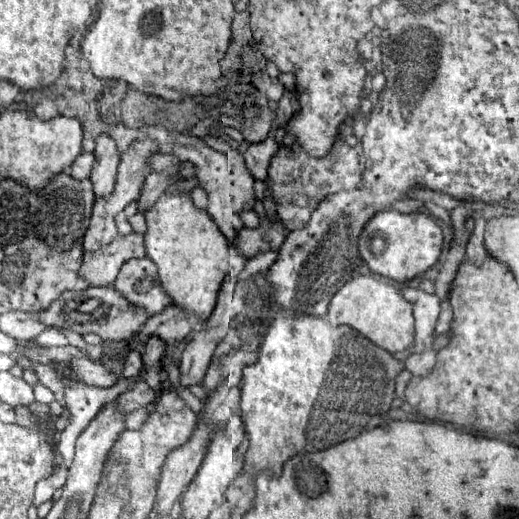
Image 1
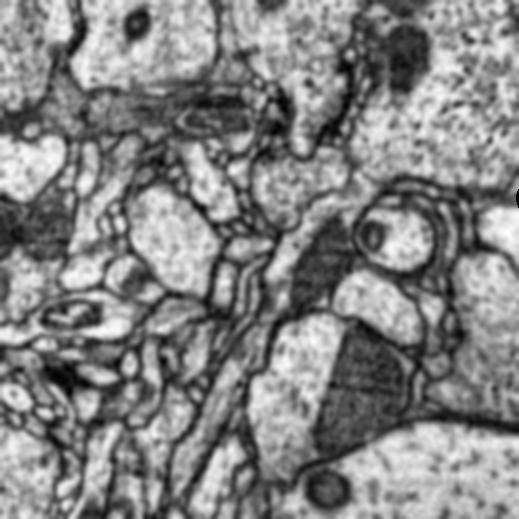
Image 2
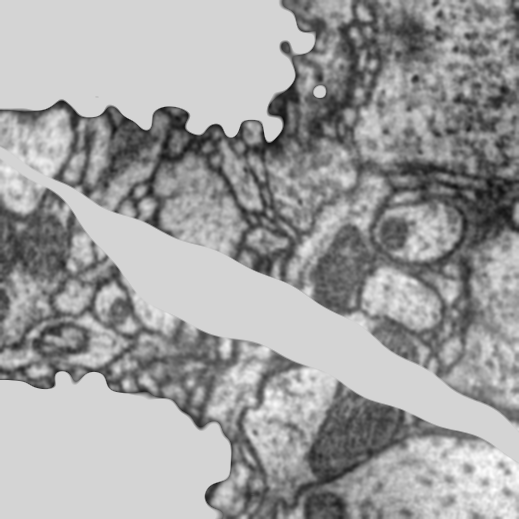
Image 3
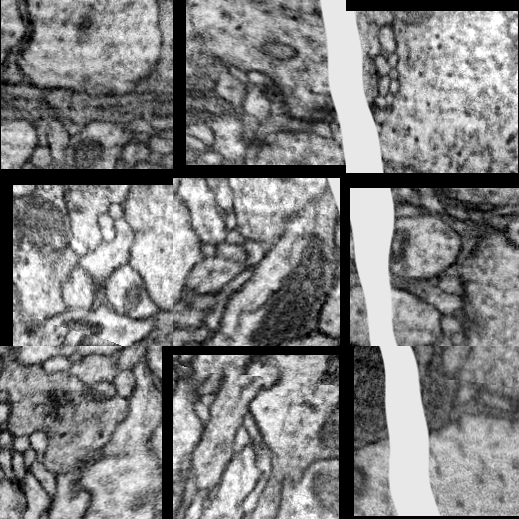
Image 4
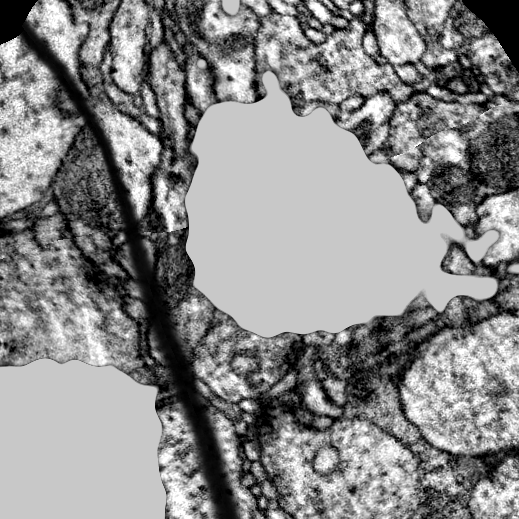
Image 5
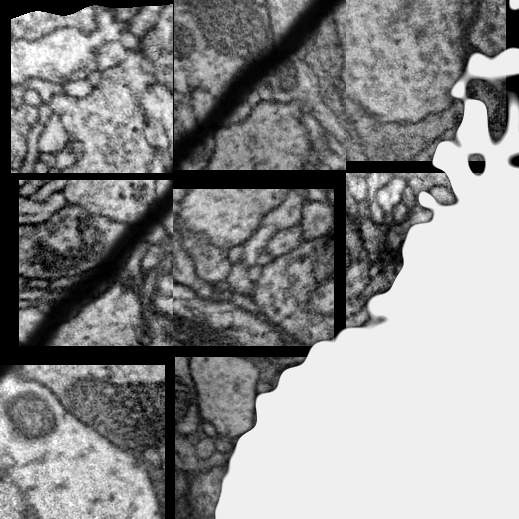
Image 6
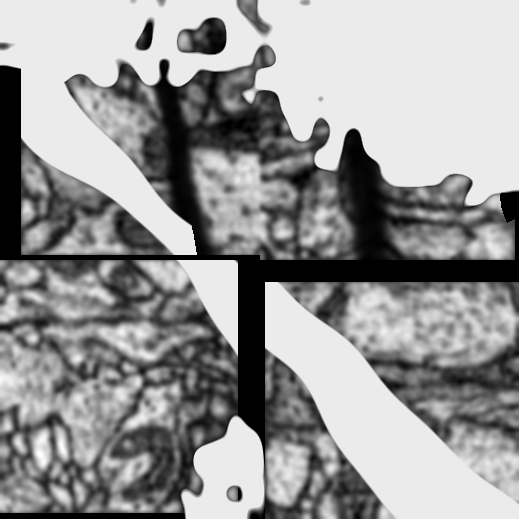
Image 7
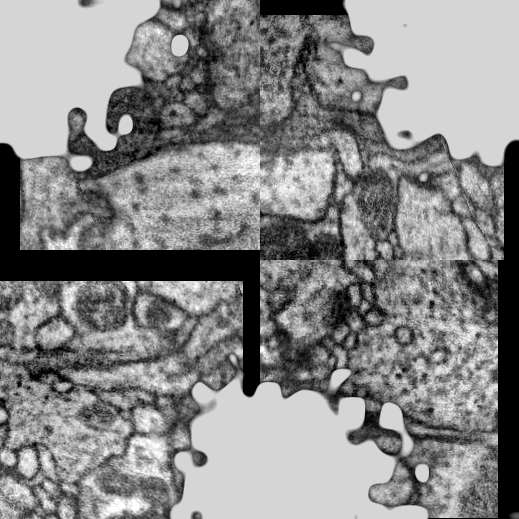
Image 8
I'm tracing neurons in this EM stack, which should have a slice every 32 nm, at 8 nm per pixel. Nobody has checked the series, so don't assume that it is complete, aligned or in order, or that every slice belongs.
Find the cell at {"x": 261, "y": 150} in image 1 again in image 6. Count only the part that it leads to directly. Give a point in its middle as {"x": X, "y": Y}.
{"x": 280, "y": 244}

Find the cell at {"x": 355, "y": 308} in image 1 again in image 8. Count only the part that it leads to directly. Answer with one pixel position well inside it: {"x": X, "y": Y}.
{"x": 147, "y": 49}

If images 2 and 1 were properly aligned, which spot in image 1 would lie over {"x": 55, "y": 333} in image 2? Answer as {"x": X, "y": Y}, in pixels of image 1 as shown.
{"x": 67, "y": 328}

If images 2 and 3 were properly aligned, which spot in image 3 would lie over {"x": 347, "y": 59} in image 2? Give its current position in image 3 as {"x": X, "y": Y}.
{"x": 349, "y": 39}

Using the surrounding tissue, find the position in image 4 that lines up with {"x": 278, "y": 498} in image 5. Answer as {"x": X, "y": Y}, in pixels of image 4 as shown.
{"x": 380, "y": 57}

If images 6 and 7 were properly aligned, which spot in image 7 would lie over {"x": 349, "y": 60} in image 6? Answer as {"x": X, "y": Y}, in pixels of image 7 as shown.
{"x": 443, "y": 349}

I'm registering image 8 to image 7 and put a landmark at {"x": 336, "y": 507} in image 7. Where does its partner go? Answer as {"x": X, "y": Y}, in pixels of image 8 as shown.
{"x": 361, "y": 213}

